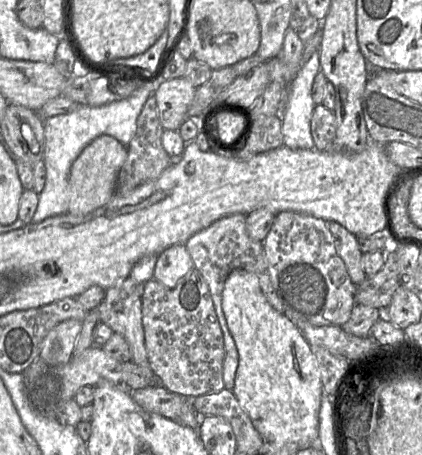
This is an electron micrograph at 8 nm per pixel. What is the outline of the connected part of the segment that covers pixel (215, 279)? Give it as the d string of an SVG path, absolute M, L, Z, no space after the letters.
M241 213L223 217L207 228L192 235L185 243L193 260L194 267L202 274L213 299L216 315L223 333L225 358L223 363L224 388L233 391L236 371L239 365L238 350L232 337L222 307L222 295L228 275L235 269L244 269L255 274L259 280L262 292L270 305L284 314L284 306L278 297L268 271L263 242L251 239L246 230L246 215Z

